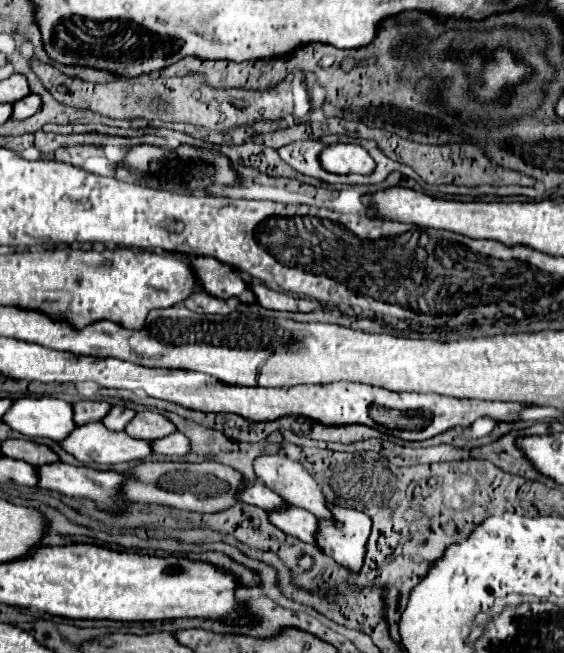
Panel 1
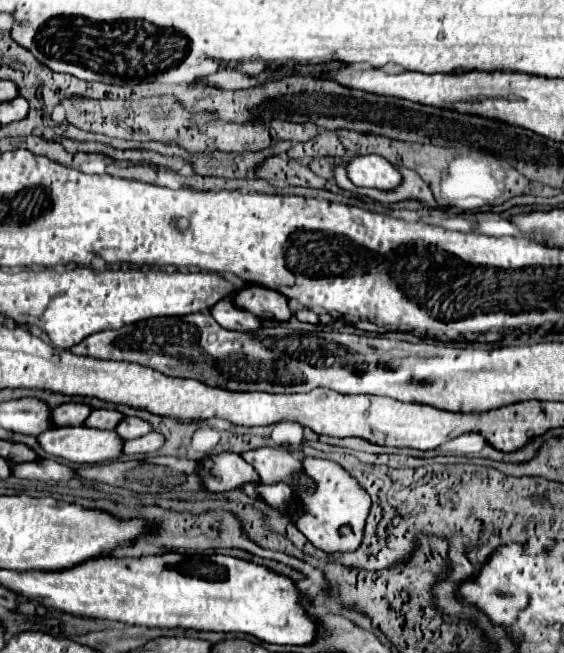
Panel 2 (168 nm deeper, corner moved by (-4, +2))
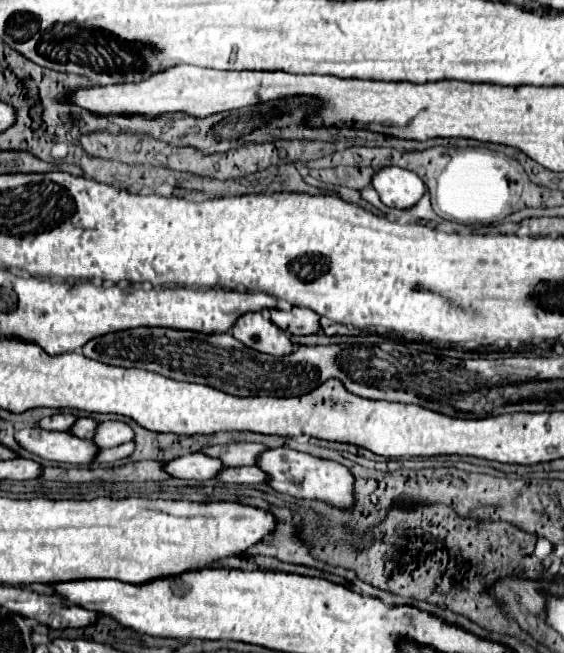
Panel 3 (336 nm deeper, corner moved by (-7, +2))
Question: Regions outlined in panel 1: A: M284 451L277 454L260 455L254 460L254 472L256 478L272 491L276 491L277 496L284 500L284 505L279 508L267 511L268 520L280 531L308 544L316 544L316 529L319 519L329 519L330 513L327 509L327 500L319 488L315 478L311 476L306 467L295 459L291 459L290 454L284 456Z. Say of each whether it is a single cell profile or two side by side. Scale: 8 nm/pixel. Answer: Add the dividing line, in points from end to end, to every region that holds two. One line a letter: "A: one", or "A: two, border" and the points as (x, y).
A: two, border (285, 503), (307, 508), (318, 519)

